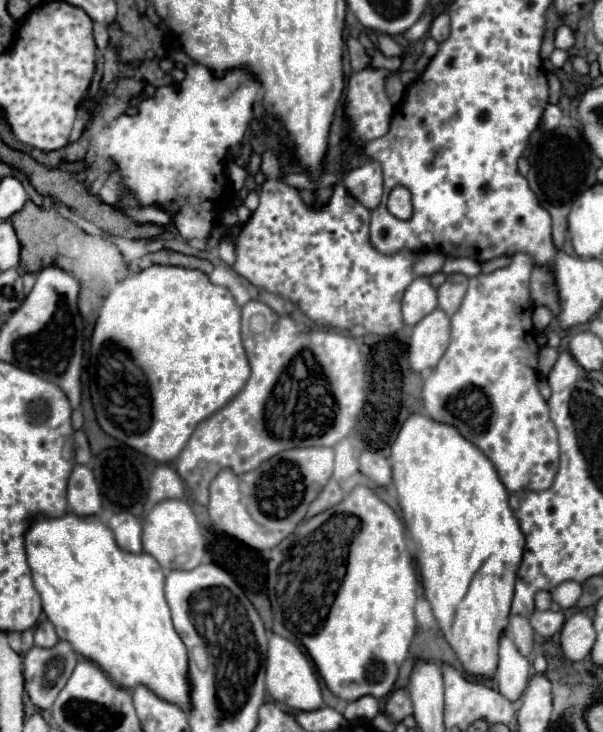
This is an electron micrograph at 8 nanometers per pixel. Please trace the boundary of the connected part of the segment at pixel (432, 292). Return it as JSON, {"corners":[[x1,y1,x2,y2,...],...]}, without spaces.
{"corners":[[424,276,414,278,414,282,406,288,402,298,402,320,406,326,414,326,436,306,438,306,436,288,432,288,428,278]]}

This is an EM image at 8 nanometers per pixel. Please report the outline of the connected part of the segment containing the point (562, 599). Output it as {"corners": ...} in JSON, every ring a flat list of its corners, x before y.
{"corners":[[568,580,552,590,552,600,556,600,560,604,560,608,570,608,576,604,582,591,581,584,574,580]]}

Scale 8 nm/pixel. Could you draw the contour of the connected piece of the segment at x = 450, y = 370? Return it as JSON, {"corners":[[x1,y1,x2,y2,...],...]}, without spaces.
{"corners":[[518,252,510,266,470,278,468,292,458,312,450,318,450,346,440,364,424,380,420,396,428,418,456,426,468,442,488,456,508,492,546,490,552,486,558,472,558,434,550,420,548,404,538,390,538,374,534,370,538,362,538,344,532,326,532,304,528,300,532,268,532,258]]}

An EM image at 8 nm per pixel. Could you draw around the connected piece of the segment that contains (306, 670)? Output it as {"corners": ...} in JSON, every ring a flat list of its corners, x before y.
{"corners":[[272,634,270,644,268,644,266,690,276,702,286,704,288,708,298,710,298,712,310,712,322,706,322,692,320,692,320,684,318,684,312,662,302,654,302,650,296,644,292,644,290,640,278,634]]}

